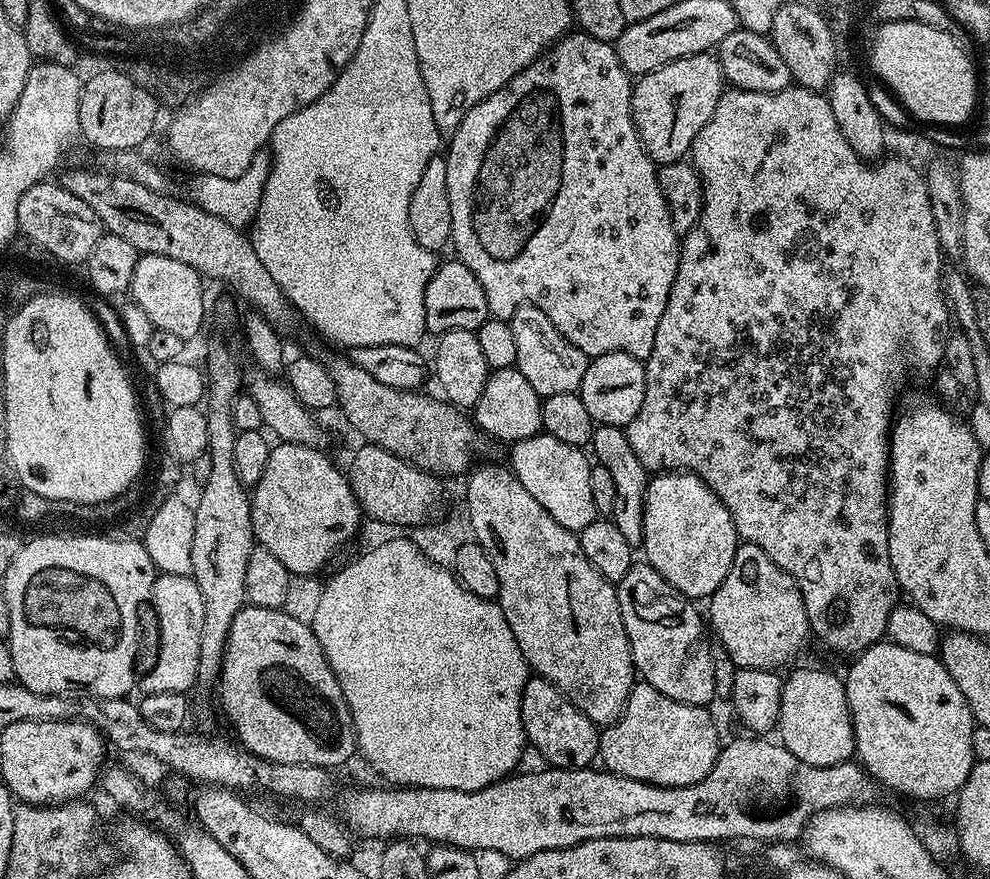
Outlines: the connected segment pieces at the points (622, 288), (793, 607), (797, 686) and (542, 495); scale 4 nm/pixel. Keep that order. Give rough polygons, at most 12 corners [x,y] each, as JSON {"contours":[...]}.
{"contours":[[[560,37],[446,144],[495,319],[646,362],[680,261],[615,47]],[[741,543],[706,616],[741,668],[783,669],[810,625],[796,580]],[[843,679],[784,680],[779,739],[810,766],[853,759]],[[537,434],[510,471],[558,526],[598,519],[584,448]]]}

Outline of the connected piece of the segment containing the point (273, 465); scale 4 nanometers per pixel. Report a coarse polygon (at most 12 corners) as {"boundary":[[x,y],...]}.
{"boundary":[[277,443],[250,492],[255,543],[310,576],[360,528],[343,471]]}

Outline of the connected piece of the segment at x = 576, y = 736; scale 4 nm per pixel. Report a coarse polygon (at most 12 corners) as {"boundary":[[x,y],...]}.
{"boundary":[[543,678],[522,690],[529,745],[554,768],[587,768],[600,732]]}

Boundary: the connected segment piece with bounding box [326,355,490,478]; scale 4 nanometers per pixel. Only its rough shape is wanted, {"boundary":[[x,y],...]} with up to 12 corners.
{"boundary":[[327,357],[357,437],[440,478],[490,445],[461,409]]}

